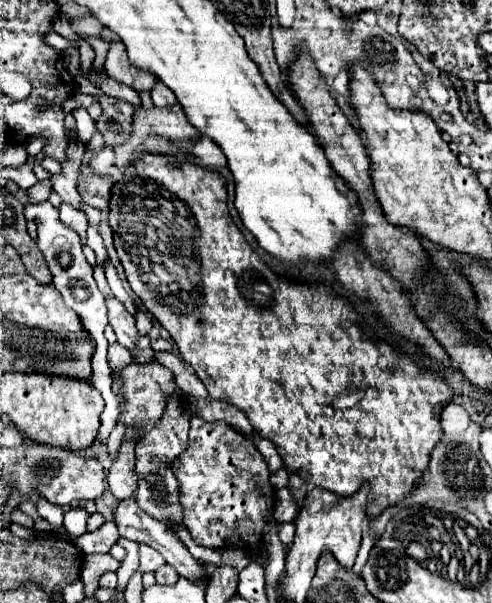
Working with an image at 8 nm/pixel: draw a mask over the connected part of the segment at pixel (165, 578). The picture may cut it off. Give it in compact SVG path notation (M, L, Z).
M164 565L156 571L156 583L160 583L160 585L172 585L178 579L180 579L180 575L176 575L176 571L172 571L172 567L168 567L168 565Z

